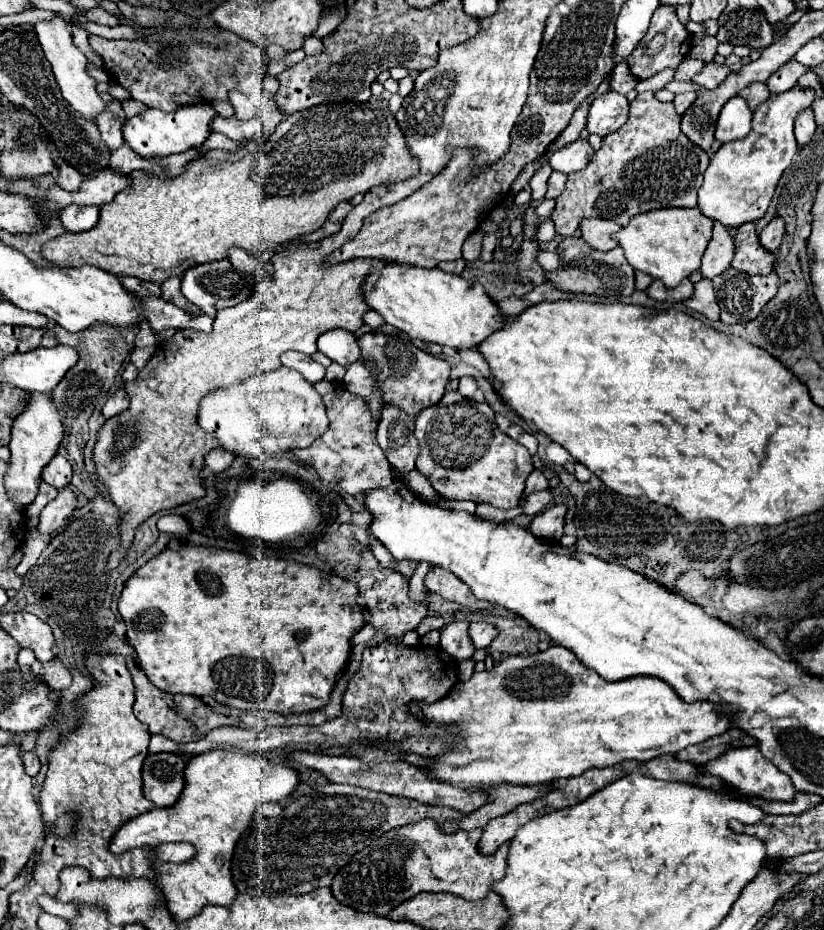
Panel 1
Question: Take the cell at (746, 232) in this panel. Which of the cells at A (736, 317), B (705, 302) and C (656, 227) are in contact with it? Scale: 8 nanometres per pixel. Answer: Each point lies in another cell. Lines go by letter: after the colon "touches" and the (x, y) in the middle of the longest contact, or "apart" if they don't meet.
A: touches (751, 272)
B: apart
C: apart

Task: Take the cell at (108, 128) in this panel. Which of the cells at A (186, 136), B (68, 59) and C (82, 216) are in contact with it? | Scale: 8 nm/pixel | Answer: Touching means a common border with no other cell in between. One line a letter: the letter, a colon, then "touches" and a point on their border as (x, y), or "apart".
A: touches (122, 130)
B: touches (101, 112)
C: apart

